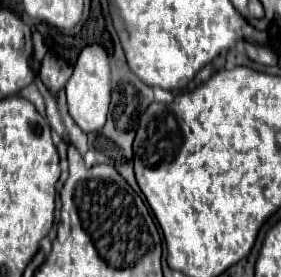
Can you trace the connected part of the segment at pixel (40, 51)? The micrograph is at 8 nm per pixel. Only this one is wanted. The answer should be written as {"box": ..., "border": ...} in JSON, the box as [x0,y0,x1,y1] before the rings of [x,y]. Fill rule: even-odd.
{"box":[32,31,48,61],"border":[[[34,31],[32,34],[32,41],[33,41],[33,56],[38,61],[42,61],[46,52],[48,51],[48,47],[44,42],[44,38],[39,32]]]}

